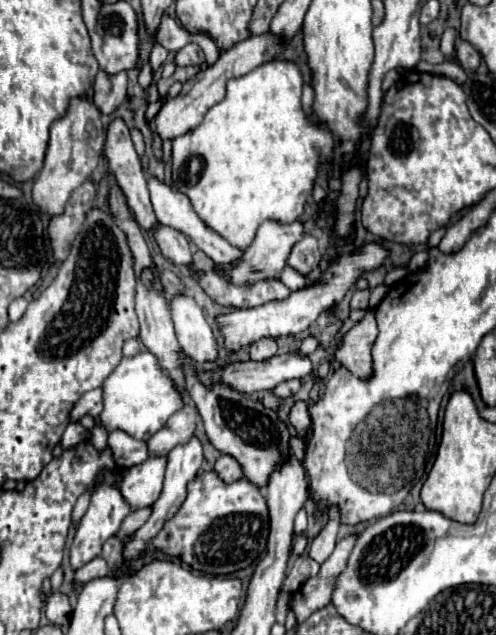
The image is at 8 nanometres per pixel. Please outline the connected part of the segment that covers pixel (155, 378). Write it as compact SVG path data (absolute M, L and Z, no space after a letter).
M144 350L132 358L122 358L118 368L104 382L104 410L100 414L100 422L108 432L124 430L138 440L148 440L156 434L166 420L184 406L182 392L176 390L174 380L168 376L164 368L160 368L158 358Z

